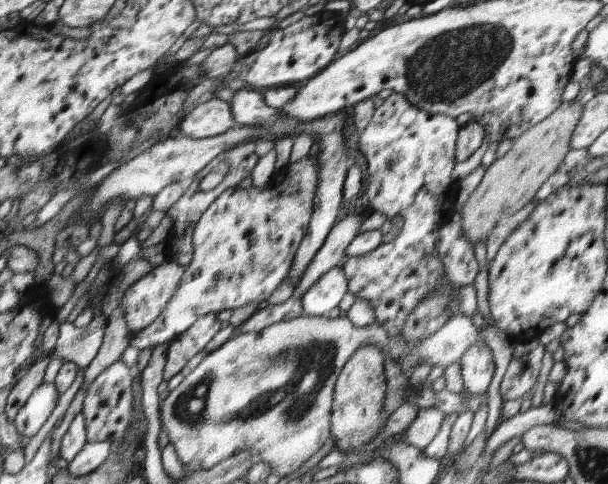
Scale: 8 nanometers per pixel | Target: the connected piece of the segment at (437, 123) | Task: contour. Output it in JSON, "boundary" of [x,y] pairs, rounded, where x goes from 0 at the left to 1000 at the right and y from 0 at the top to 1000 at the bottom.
{"boundary":[[[646,190],[617,225],[609,252],[592,277],[590,312],[605,331],[607,370],[600,399],[607,424],[613,436],[625,436],[638,446],[655,440],[663,448],[663,467],[650,494],[630,500],[620,514],[597,527],[571,529],[563,556],[571,570],[572,603],[612,626],[618,667],[632,674],[643,694],[658,688],[669,653],[701,605],[722,599],[732,618],[738,618],[742,624],[734,628],[734,640],[740,655],[753,647],[753,630],[758,628],[758,593],[734,572],[729,545],[720,537],[720,523],[714,512],[720,498],[722,471],[729,467],[729,444],[745,432],[734,403],[743,376],[742,357],[752,335],[748,314],[755,264],[750,244],[730,233],[712,236],[686,225],[663,194]]]}

